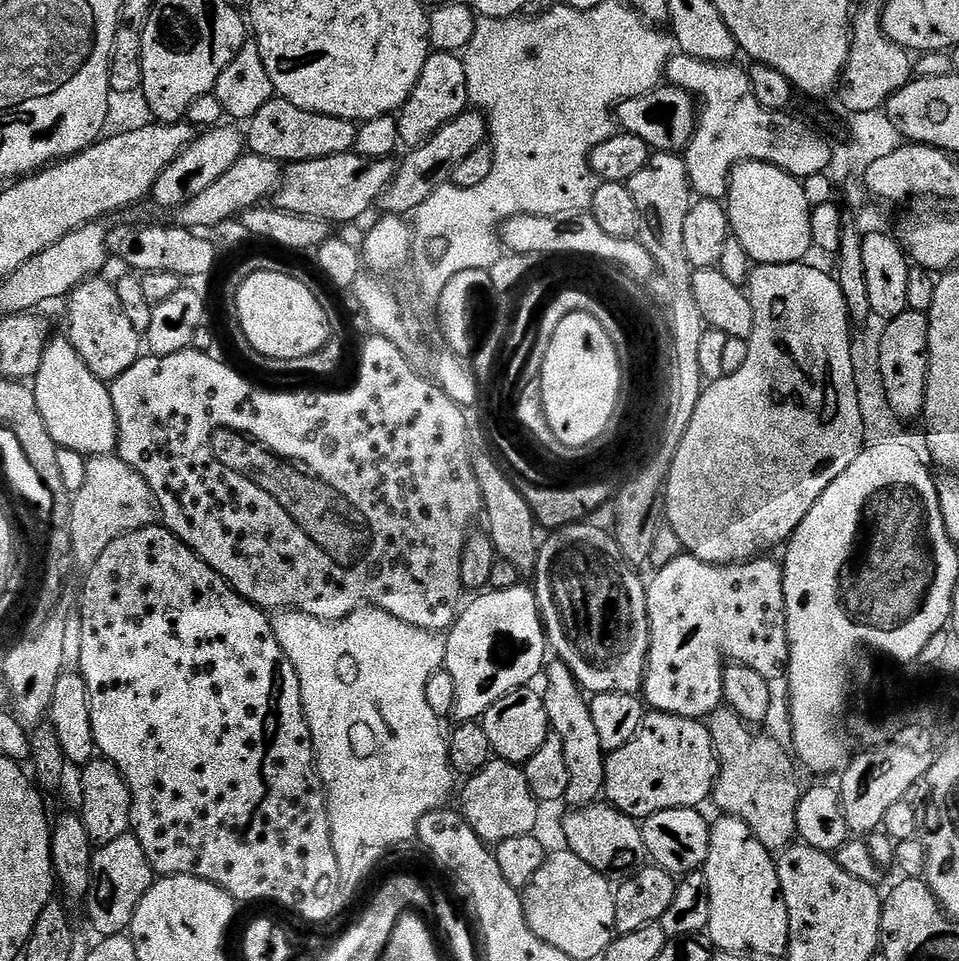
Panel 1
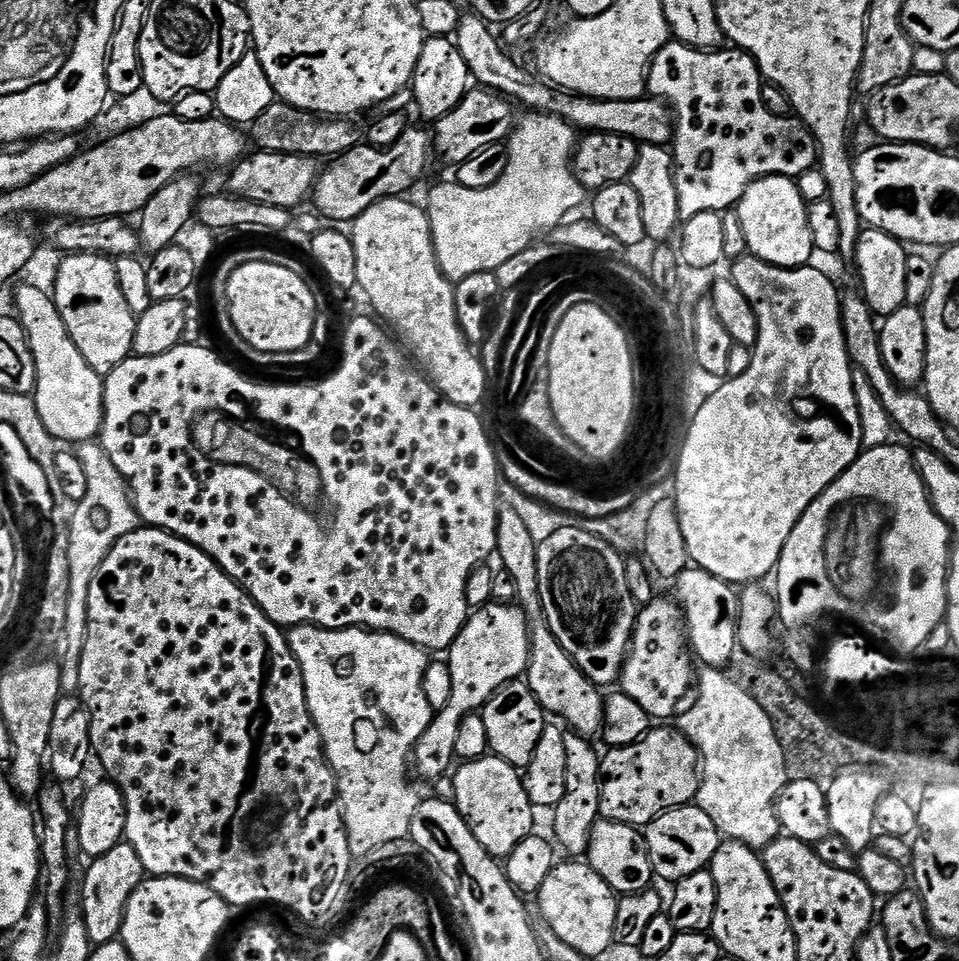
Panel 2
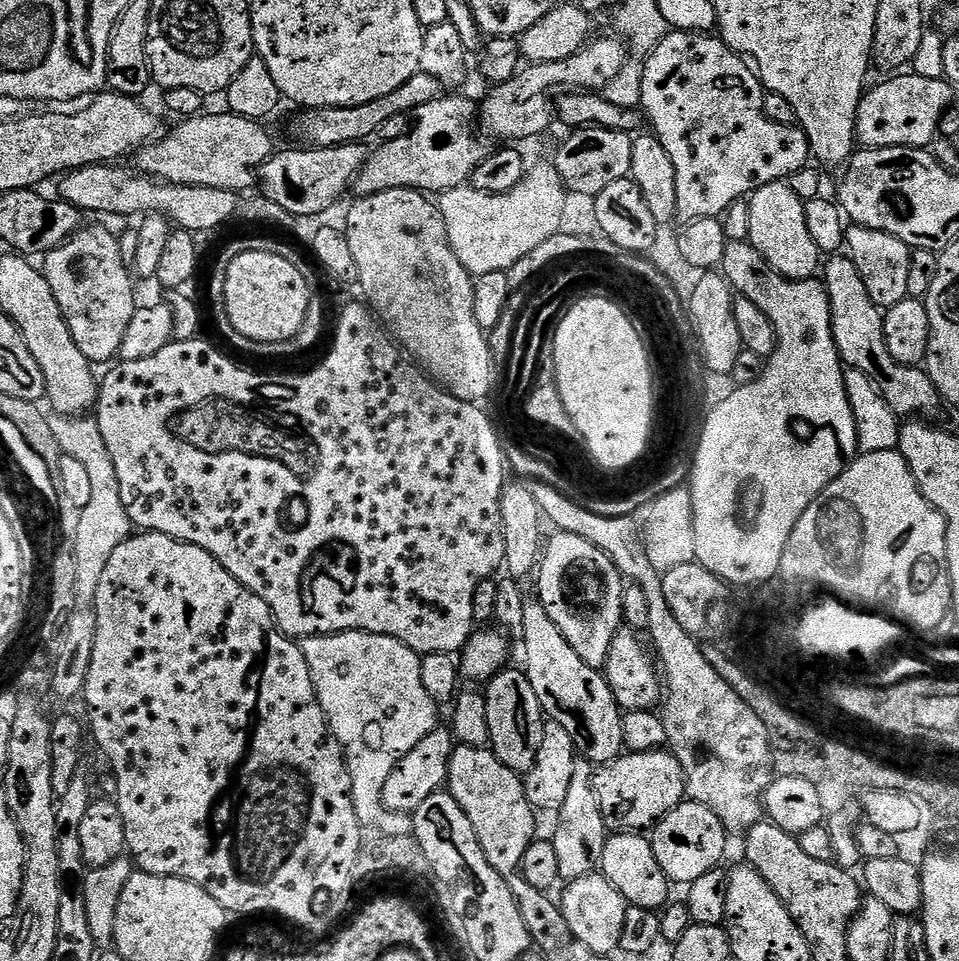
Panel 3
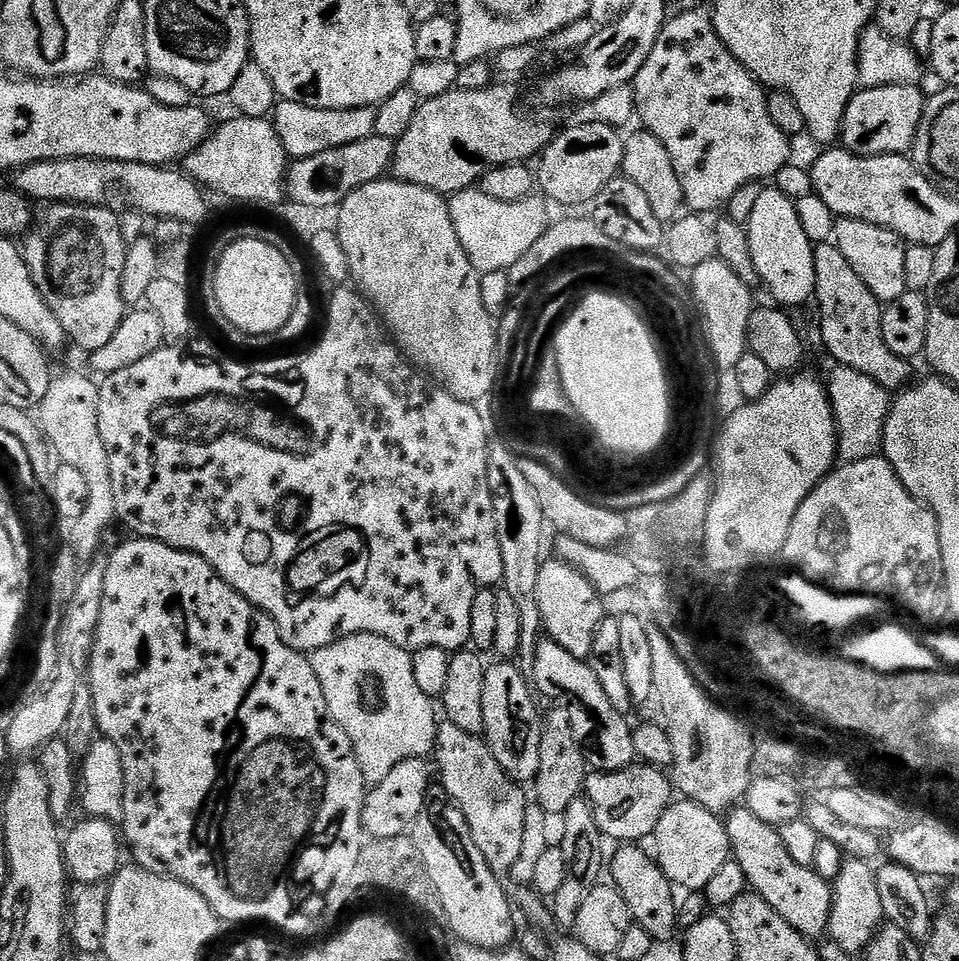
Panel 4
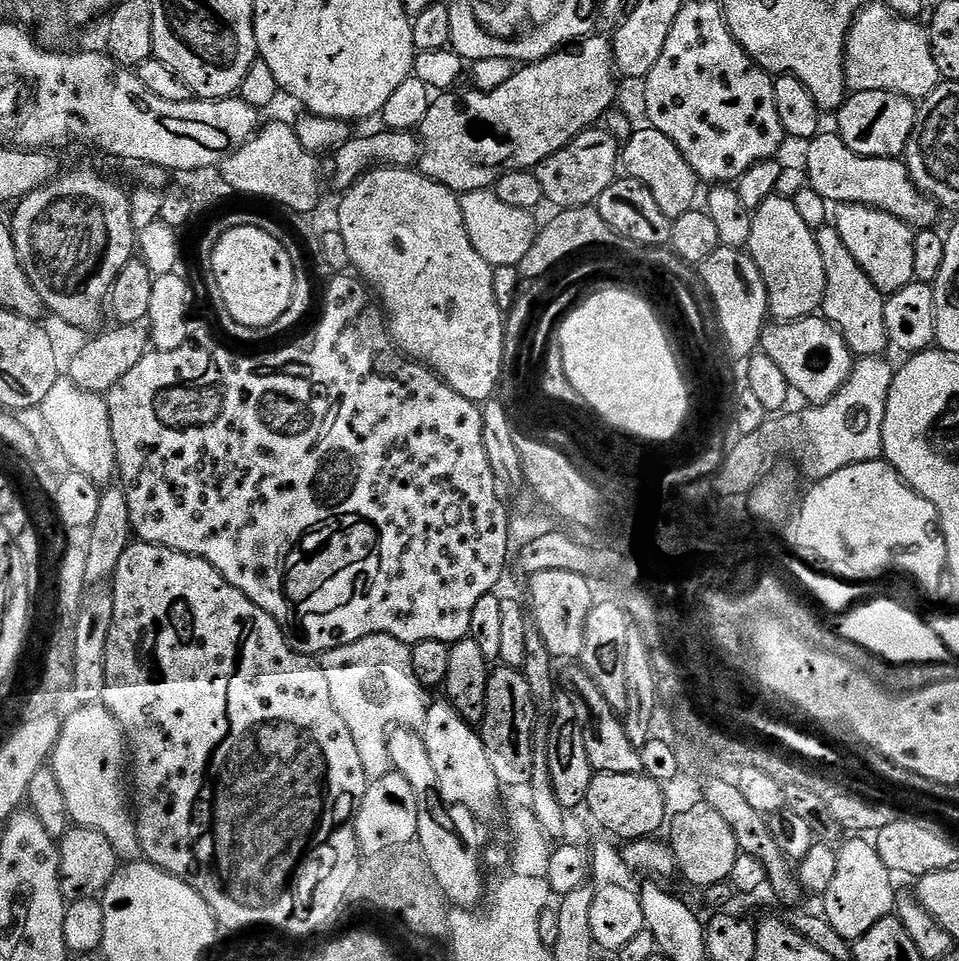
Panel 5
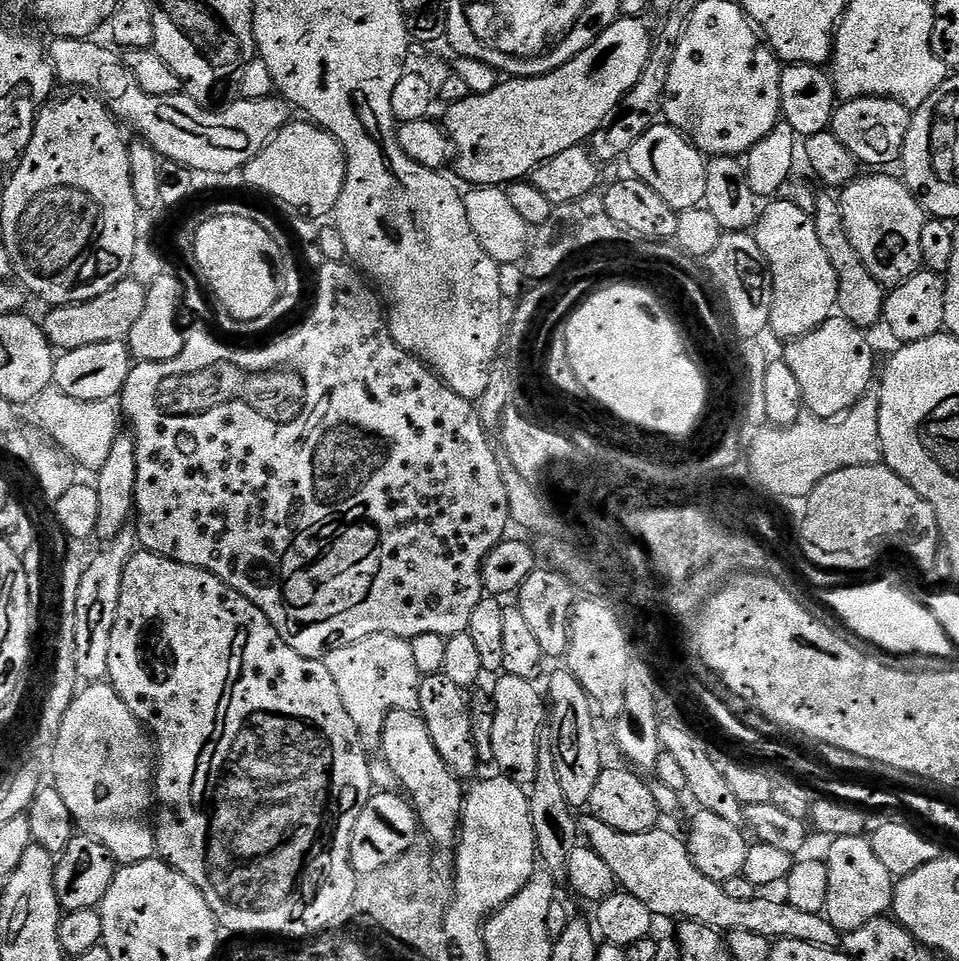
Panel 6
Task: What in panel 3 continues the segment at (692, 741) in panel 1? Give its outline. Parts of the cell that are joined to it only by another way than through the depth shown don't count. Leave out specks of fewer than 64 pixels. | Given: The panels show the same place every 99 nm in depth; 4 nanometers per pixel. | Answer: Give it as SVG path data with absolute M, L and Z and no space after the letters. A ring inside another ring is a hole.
M671 751L628 752L595 769L592 785L609 833L639 832L651 829L685 799L684 773Z

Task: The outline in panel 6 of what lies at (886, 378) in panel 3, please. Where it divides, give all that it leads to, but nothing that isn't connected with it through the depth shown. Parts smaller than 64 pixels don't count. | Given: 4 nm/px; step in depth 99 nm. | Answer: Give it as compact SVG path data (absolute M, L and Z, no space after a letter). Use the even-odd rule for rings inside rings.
M817 191L816 212L812 215L812 221L814 230L818 230L818 242L822 242L822 250L826 250L826 258L830 258L830 266L834 266L834 274L838 278L836 306L839 315L845 316L854 326L871 330L875 324L881 323L884 315L886 288L876 281L870 270L866 270L854 246L850 246L850 234L846 234L846 226L842 222L840 201L831 191Z

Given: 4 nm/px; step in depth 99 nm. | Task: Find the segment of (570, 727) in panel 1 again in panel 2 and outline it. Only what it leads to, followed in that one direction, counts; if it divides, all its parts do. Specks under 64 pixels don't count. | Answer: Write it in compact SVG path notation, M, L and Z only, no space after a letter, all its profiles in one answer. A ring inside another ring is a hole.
M569 731L566 735L566 794L558 802L552 816L552 828L556 831L554 840L561 849L569 852L569 857L580 858L587 853L588 839L600 814L600 758L601 753L592 749L591 739Z

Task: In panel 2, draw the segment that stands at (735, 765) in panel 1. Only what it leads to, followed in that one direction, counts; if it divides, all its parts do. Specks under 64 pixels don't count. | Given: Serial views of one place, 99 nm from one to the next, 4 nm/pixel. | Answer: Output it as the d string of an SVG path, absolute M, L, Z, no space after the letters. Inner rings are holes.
M719 668L699 669L698 683L694 688L695 700L696 704L689 703L678 716L679 732L688 738L700 755L700 789L694 803L710 817L710 822L714 822L721 837L737 840L756 852L763 853L770 842L782 835L776 800L790 779L790 761L784 755L782 742L778 742L774 722L770 722L770 714L766 714L766 710L754 702L754 698L739 680Z

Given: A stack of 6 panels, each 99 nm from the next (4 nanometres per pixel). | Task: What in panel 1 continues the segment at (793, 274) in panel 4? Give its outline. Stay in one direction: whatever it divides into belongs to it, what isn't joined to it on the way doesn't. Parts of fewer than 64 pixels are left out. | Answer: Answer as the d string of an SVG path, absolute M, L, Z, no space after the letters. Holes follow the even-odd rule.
M746 162L739 164L728 180L728 195L726 197L728 210L728 226L731 235L746 250L746 254L756 264L795 264L803 261L807 252L813 251L810 238L810 214L812 208L806 202L804 185L789 172L784 172L778 166L770 166L762 162Z

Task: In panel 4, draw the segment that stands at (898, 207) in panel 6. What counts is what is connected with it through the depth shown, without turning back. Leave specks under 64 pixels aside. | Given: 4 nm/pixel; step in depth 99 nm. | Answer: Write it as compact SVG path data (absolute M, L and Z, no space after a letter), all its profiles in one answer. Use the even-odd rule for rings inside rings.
M837 219L832 240L838 250L846 257L846 262L866 282L868 289L876 295L876 299L881 302L891 302L897 300L903 292L908 291L906 286L906 254L904 253L906 244L899 236L894 235L890 230L882 226L874 226L870 222L861 220Z

